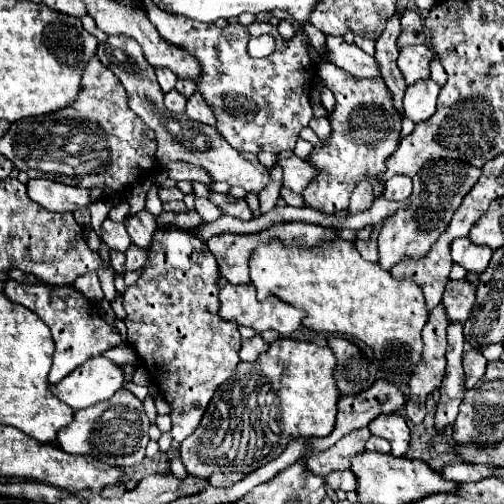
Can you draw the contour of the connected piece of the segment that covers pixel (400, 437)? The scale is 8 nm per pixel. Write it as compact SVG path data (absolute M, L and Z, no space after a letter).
M401 413L379 415L375 421L371 421L369 431L371 435L379 435L391 443L391 455L405 457L409 447L409 427Z

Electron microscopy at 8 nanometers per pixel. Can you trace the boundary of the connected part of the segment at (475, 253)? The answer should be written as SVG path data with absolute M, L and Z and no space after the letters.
M467 237L465 239L455 239L451 243L451 257L455 263L463 265L467 271L477 271L483 273L491 261L493 251L489 247L481 247L471 243Z

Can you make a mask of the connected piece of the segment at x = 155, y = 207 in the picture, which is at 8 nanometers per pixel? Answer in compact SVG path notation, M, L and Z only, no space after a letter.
M154 184L147 193L145 209L147 209L155 217L159 216L161 212L163 212L162 202L158 196L158 188Z

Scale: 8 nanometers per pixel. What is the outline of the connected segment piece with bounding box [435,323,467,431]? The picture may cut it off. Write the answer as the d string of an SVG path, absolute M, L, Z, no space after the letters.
M453 323L447 329L447 369L443 383L439 387L439 401L437 401L437 413L435 413L435 427L443 431L447 425L453 425L459 405L465 397L465 385L463 385L463 367L461 367L461 355L463 355L463 325Z

